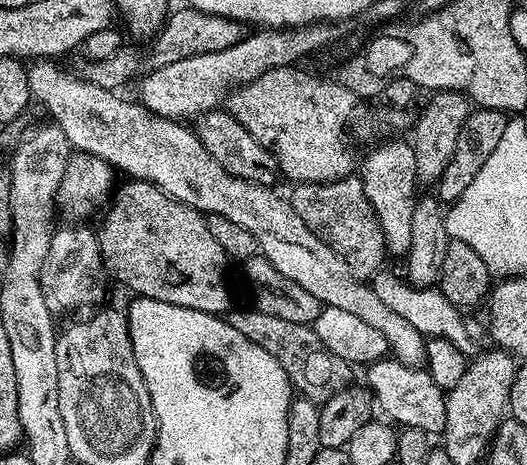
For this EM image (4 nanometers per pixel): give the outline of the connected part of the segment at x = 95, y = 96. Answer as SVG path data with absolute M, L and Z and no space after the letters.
M36 60L28 66L30 92L37 103L40 101L48 109L48 114L52 117L49 119L62 128L69 147L73 151L98 156L111 164L119 173L121 170L129 179L148 182L174 200L187 206L193 206L205 216L217 214L226 220L234 220L234 224L246 228L246 232L250 232L254 236L262 257L270 260L270 264L274 264L274 268L278 268L278 272L282 272L282 276L287 276L288 279L294 280L294 284L306 288L306 292L318 296L321 307L343 308L354 316L362 316L362 320L366 320L366 324L378 328L378 332L382 332L382 336L386 336L386 344L391 357L407 366L415 368L424 366L424 343L426 341L424 335L414 328L414 324L410 324L405 318L398 316L398 312L390 312L390 308L386 308L386 304L382 304L382 300L378 300L378 292L374 292L371 285L365 279L359 278L354 272L354 268L350 268L350 264L346 264L346 260L342 260L342 256L338 256L338 252L334 252L334 248L327 246L308 227L306 220L302 220L302 216L298 216L298 212L294 212L291 201L285 195L283 198L279 194L279 189L259 186L227 174L222 168L222 164L215 162L206 152L206 148L200 144L195 129L188 127L187 130L184 127L187 125L183 121L159 118L141 105L135 104L134 106L126 99L119 98L120 94L117 91L100 88L97 84L80 76L74 78L56 65L57 63L52 60Z

